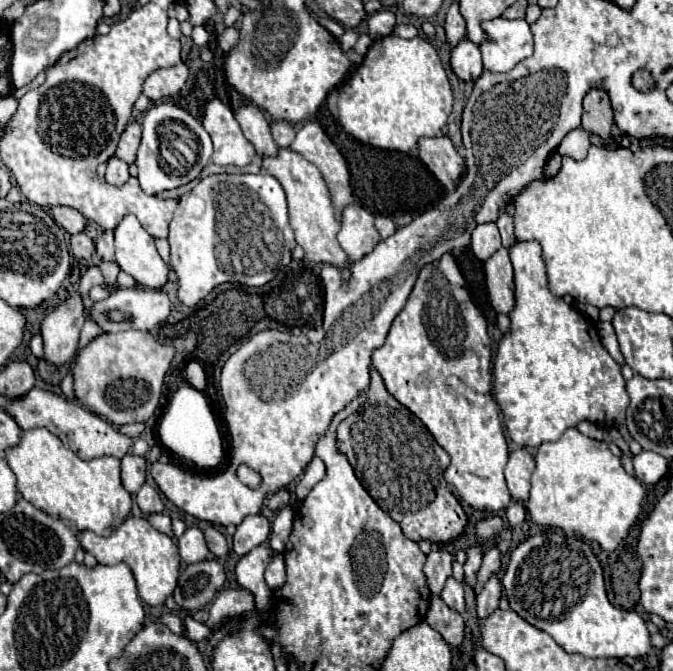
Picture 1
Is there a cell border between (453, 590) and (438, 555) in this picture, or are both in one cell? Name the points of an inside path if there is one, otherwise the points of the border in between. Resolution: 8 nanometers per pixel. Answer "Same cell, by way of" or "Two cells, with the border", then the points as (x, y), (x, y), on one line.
Two cells, with the border (440, 594), (442, 592), (442, 589), (444, 588), (444, 585), (446, 584), (446, 581), (451, 576), (453, 576)

